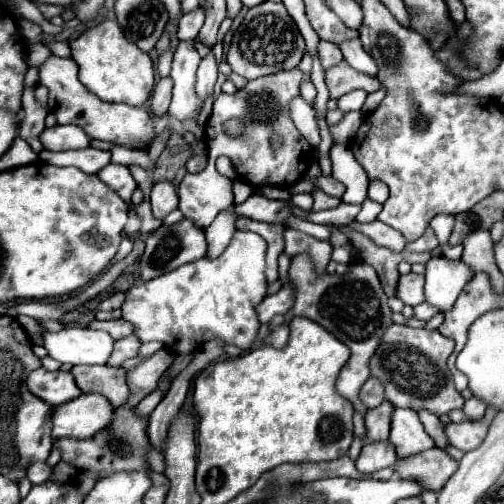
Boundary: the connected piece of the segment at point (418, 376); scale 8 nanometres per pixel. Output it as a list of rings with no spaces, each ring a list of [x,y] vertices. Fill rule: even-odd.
[[[392,325],[370,361],[370,371],[378,377],[386,389],[386,399],[394,407],[412,411],[430,411],[434,415],[446,415],[452,409],[464,407],[464,397],[456,391],[454,379],[446,367],[446,359],[454,351],[452,339],[440,335],[438,329],[412,329],[404,325]]]

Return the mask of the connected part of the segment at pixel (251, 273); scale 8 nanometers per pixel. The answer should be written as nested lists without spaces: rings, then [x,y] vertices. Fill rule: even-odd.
[[[236,231],[228,249],[216,257],[202,257],[172,273],[164,273],[150,281],[140,281],[126,293],[122,317],[136,327],[136,337],[170,345],[174,353],[192,353],[208,339],[222,339],[228,345],[248,349],[260,329],[256,307],[268,291],[266,281],[266,243],[250,231]]]

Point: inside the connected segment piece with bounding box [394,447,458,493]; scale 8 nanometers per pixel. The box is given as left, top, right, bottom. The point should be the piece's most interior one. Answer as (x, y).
(434, 467)

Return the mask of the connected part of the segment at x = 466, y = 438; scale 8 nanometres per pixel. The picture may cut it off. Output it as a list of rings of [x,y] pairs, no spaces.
[[[488,406],[482,421],[466,421],[466,423],[448,423],[446,425],[446,435],[450,439],[450,445],[466,451],[476,449],[488,431],[488,425],[495,417],[497,410],[493,406]]]

